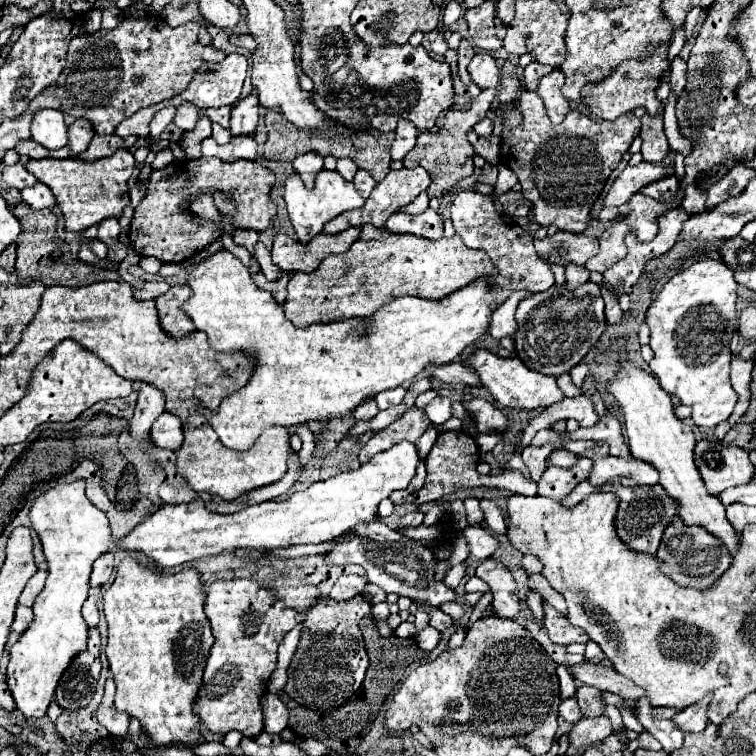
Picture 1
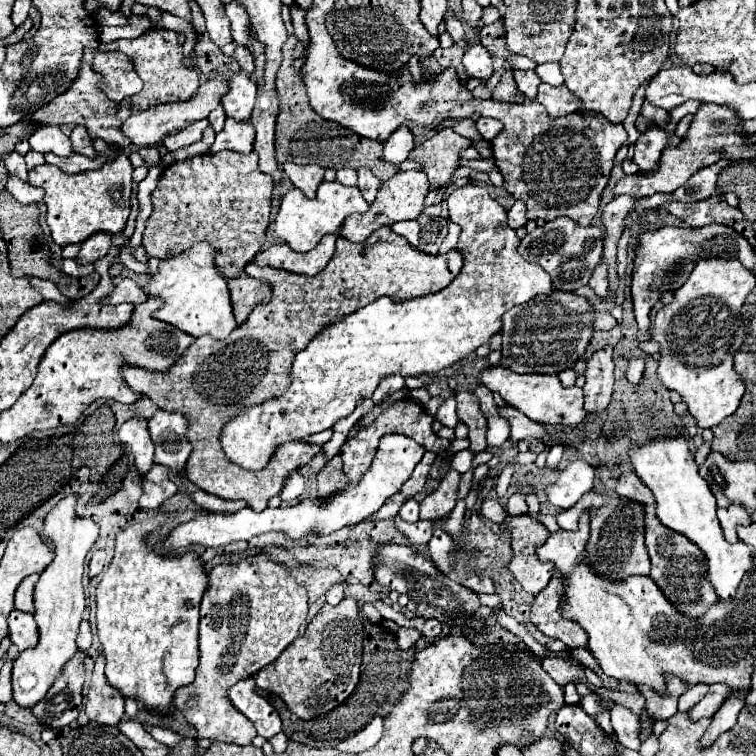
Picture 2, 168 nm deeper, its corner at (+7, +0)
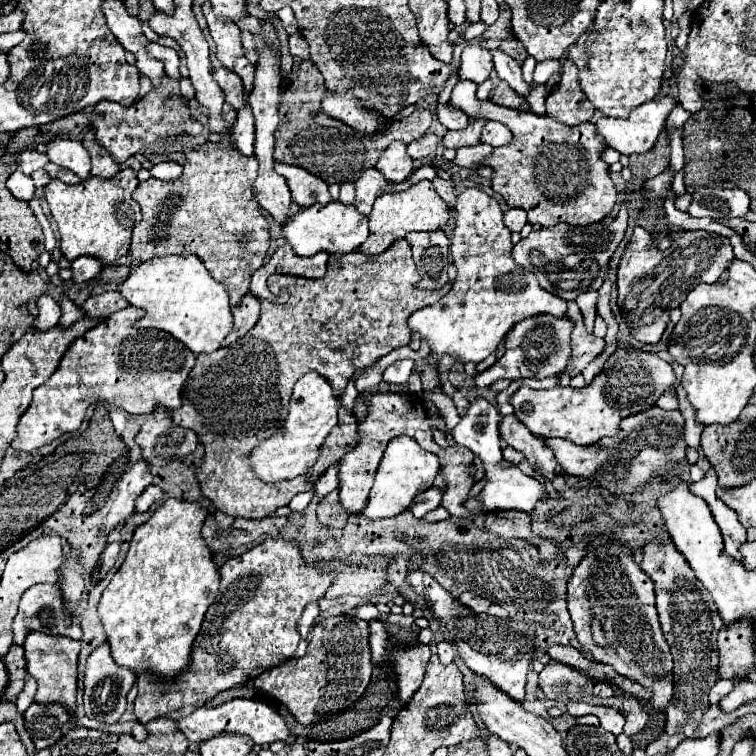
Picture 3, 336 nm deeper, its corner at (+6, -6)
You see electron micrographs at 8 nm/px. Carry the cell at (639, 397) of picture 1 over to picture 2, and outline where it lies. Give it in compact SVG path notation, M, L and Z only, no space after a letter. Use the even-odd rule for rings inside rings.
M667 437L667 439L655 439L639 449L631 447L631 463L637 473L637 477L651 489L655 503L657 503L657 517L659 521L685 535L691 543L695 543L707 559L707 579L713 585L715 593L723 601L731 601L737 593L737 587L743 579L743 575L751 567L751 547L737 541L735 545L727 543L723 539L721 525L717 521L717 503L709 489L709 485L699 475L699 467L693 461L693 455L689 453L687 439Z

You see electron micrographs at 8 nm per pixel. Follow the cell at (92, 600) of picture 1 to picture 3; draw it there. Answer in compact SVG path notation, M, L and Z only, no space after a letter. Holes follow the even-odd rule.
M32 631L24 641L24 657L26 657L26 671L38 681L38 703L62 703L74 711L76 705L76 679L78 679L78 655L80 655L82 643L74 641L70 637L56 637L46 635L40 631Z

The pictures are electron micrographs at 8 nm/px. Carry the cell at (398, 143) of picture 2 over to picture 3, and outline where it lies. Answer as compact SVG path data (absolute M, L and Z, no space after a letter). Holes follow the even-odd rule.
M394 141L386 147L386 151L382 153L382 157L378 159L378 171L394 183L400 183L406 179L406 175L412 171L414 161L410 159L408 151L406 151L406 143L402 141Z

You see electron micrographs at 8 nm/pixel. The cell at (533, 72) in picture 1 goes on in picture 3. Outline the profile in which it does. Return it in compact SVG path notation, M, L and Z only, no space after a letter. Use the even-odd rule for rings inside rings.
M494 49L492 55L494 55L494 69L496 69L498 77L504 79L518 95L526 97L526 95L532 91L532 83L526 83L526 81L522 79L520 65L518 65L510 55L504 55L504 53L498 51L498 49Z

